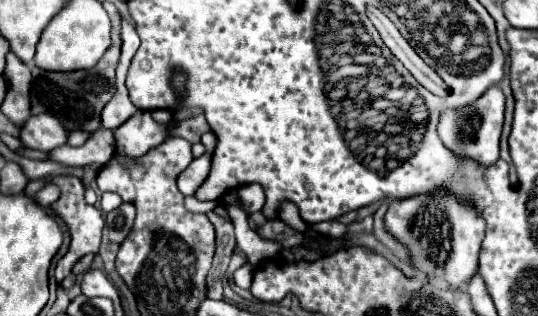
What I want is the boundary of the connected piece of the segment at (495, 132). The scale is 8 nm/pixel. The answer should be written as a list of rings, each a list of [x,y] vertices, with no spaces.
[[[492,86],[486,90],[482,98],[478,98],[474,104],[458,110],[458,112],[444,112],[438,124],[438,134],[444,140],[444,144],[454,150],[456,154],[464,154],[468,158],[478,160],[484,164],[494,164],[500,154],[500,134],[504,126],[504,108],[506,108],[506,96],[498,86]]]

